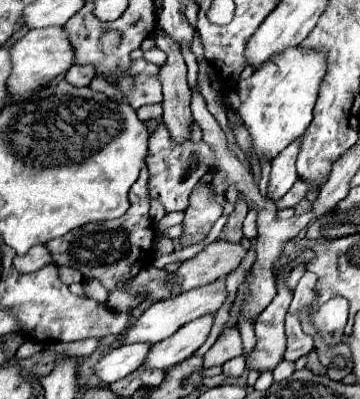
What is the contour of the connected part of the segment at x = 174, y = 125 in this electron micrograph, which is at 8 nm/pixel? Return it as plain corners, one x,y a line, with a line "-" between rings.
164,31
156,33
156,47
168,55
168,63
160,69
160,81
164,91
164,115
162,123
166,125
174,143
186,143
190,139
190,97
192,91
186,83
186,63
180,53
180,45
172,41

